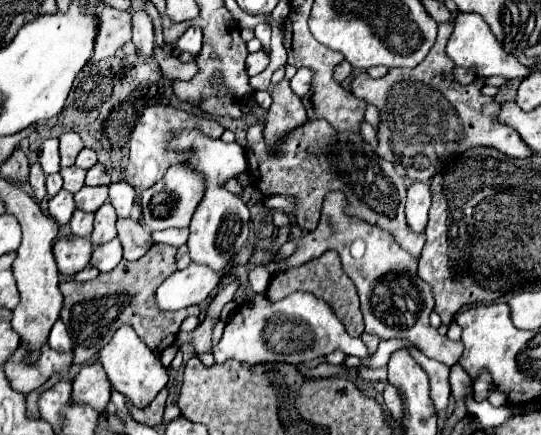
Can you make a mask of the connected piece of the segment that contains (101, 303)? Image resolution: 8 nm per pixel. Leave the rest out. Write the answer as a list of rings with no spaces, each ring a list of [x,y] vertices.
[[[153,244],[149,252],[135,260],[127,262],[121,260],[119,266],[107,274],[99,274],[95,280],[89,282],[75,282],[65,280],[59,284],[59,290],[63,294],[63,308],[61,308],[61,320],[67,324],[67,330],[71,334],[73,342],[73,362],[85,364],[97,358],[101,348],[109,344],[113,334],[123,326],[129,324],[135,328],[139,338],[157,354],[171,346],[177,338],[181,322],[188,316],[199,316],[199,306],[185,308],[179,312],[163,312],[155,304],[155,290],[157,286],[177,270],[175,264],[175,246],[167,244]]]

